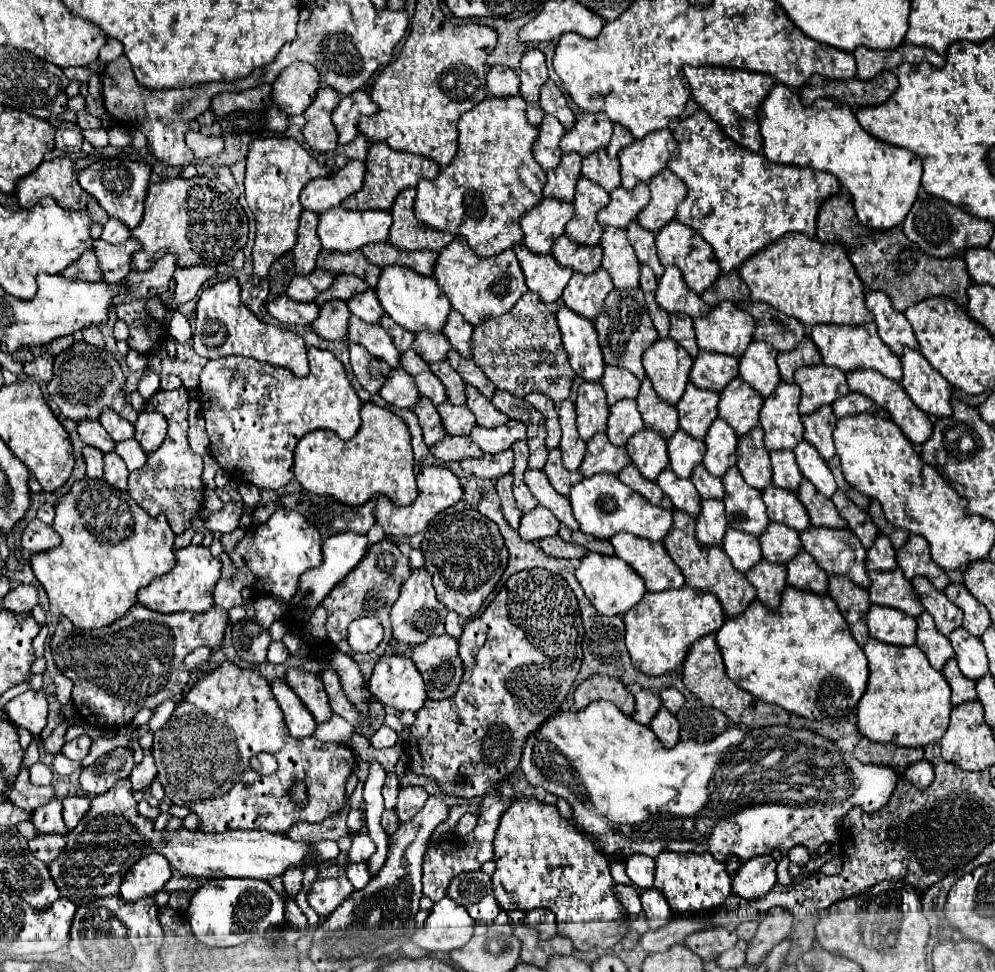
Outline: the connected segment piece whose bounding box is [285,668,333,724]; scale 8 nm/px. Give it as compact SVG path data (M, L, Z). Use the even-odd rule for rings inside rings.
M291 668L287 672L287 684L293 688L293 692L301 698L301 702L307 706L311 716L317 724L325 724L331 718L331 706L327 702L327 694L323 688L323 680L311 672L295 670Z

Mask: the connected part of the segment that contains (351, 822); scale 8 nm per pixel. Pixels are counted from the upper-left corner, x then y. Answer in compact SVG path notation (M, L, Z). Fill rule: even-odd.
M349 810L349 818L347 818L347 826L353 832L359 832L365 824L365 812L363 810Z

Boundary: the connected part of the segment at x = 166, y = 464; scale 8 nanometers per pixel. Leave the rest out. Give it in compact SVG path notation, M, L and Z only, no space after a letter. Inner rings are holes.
M181 386L171 392L157 392L147 400L147 408L153 408L161 412L169 424L169 432L165 442L159 450L147 454L147 464L139 470L133 470L129 474L129 496L145 510L149 516L165 514L171 530L175 534L185 532L185 528L191 526L191 520L195 516L195 510L203 508L203 484L201 484L201 472L203 472L203 458L197 456L187 442L187 410L189 410L189 396L187 390Z

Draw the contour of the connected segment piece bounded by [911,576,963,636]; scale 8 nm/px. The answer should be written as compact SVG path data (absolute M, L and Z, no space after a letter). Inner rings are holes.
M915 576L915 580L911 580L911 584L917 590L925 610L933 616L933 620L937 624L937 630L941 634L949 636L955 628L961 626L963 612L959 612L959 608L953 602L949 602L943 592L933 588L933 584L927 578Z

